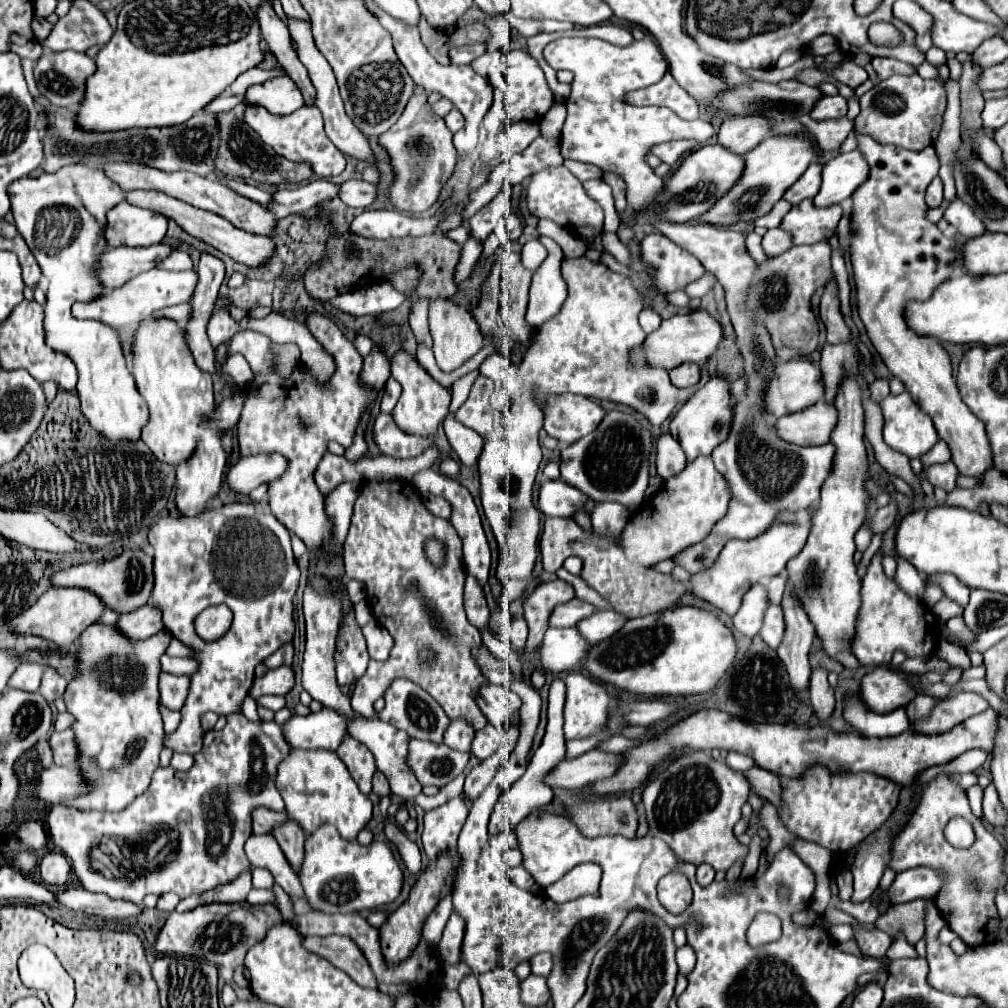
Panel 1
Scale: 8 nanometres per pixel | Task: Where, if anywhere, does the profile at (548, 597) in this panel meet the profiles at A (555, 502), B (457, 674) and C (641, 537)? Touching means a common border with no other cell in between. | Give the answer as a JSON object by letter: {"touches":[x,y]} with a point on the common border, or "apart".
{"A":"apart","B":"apart","C":"apart"}

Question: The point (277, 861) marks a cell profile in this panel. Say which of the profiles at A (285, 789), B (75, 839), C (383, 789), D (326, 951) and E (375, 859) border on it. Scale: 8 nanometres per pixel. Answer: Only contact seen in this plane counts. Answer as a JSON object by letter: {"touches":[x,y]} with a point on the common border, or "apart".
{"A":"apart","B":{"touches":[246,854]},"C":"apart","D":"apart","E":{"touches":[301,886]}}

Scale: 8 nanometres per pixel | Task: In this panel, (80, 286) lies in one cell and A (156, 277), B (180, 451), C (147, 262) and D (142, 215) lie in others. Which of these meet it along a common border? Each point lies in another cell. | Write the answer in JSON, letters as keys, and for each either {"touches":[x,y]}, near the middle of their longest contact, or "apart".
{"A":{"touches":[91,318]},"B":{"touches":[140,395]},"C":{"touches":[98,275]},"D":{"touches":[106,216]}}

